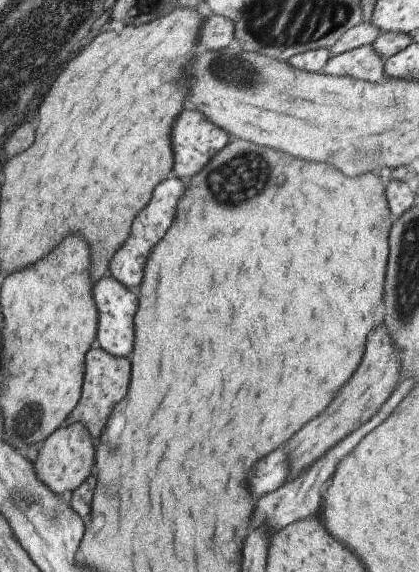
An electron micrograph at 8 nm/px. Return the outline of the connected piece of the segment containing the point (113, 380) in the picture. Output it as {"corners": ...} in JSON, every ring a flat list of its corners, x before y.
{"corners":[[92,345,85,353,84,357,84,375,80,387,80,397,76,405,70,410,66,416,66,425,79,423,84,425,90,433,92,439,98,439,102,427,106,425,106,417,112,409,114,403,118,403,128,387,128,379,130,379,130,363,124,357,114,357,110,353,106,353,100,347]]}

